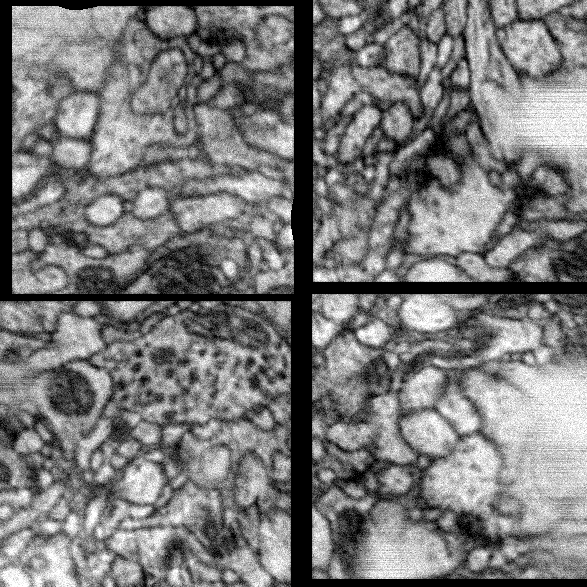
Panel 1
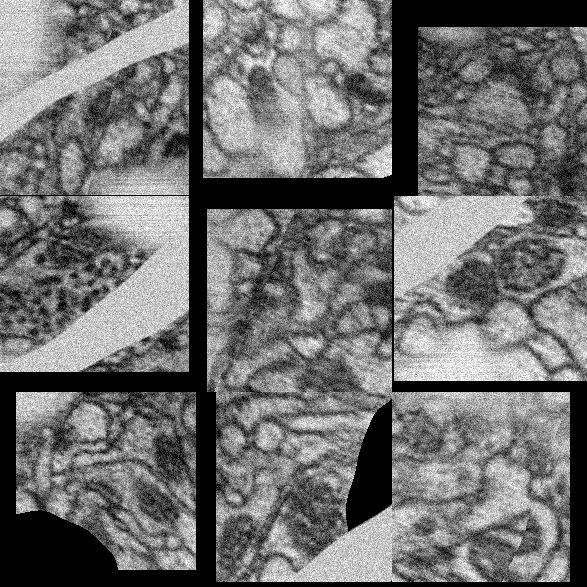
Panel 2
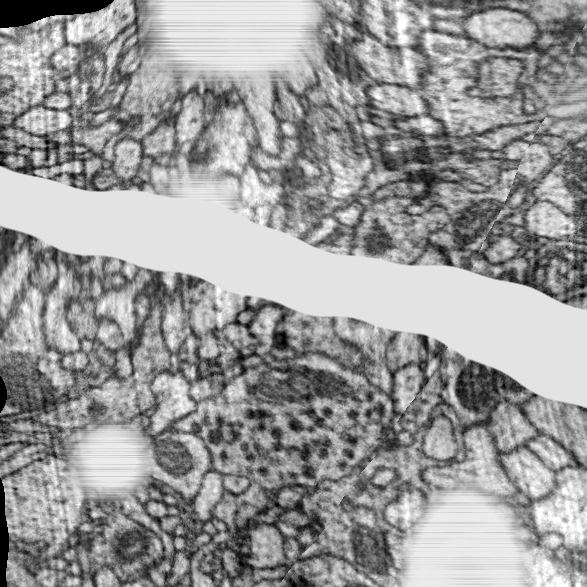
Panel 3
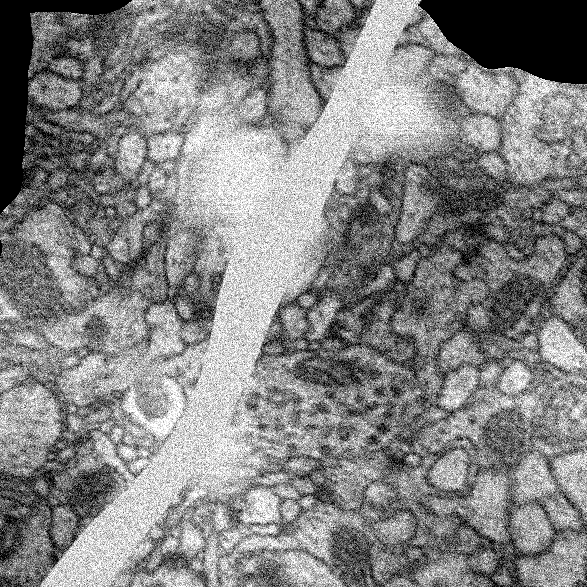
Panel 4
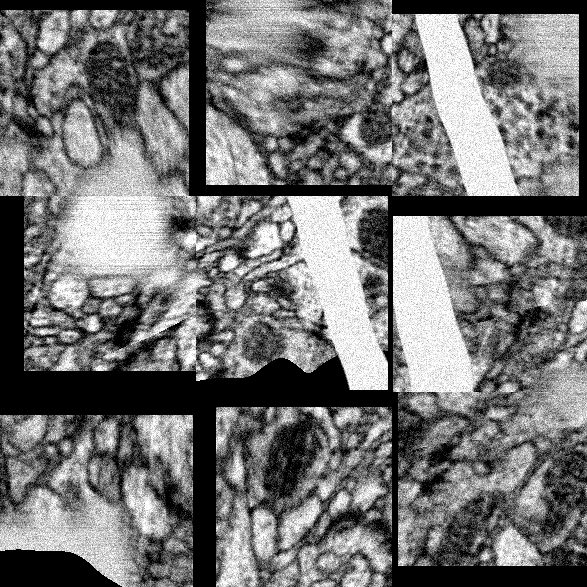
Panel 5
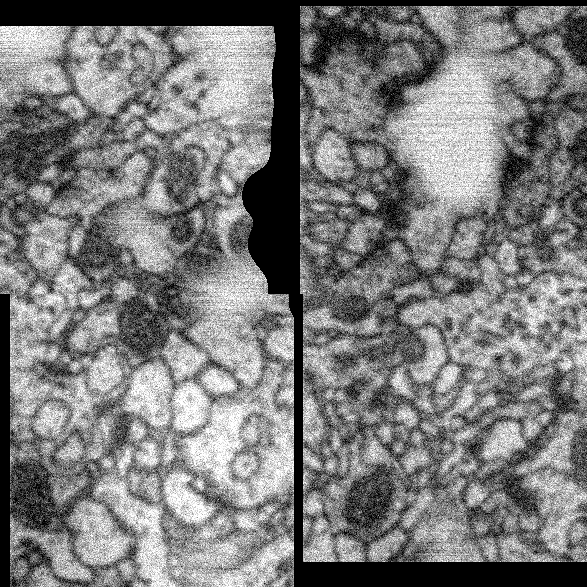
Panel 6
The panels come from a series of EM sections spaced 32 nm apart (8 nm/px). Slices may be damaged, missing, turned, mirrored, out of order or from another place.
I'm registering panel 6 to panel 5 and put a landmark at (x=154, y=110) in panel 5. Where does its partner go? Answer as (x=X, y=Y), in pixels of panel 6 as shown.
(x=178, y=345)

